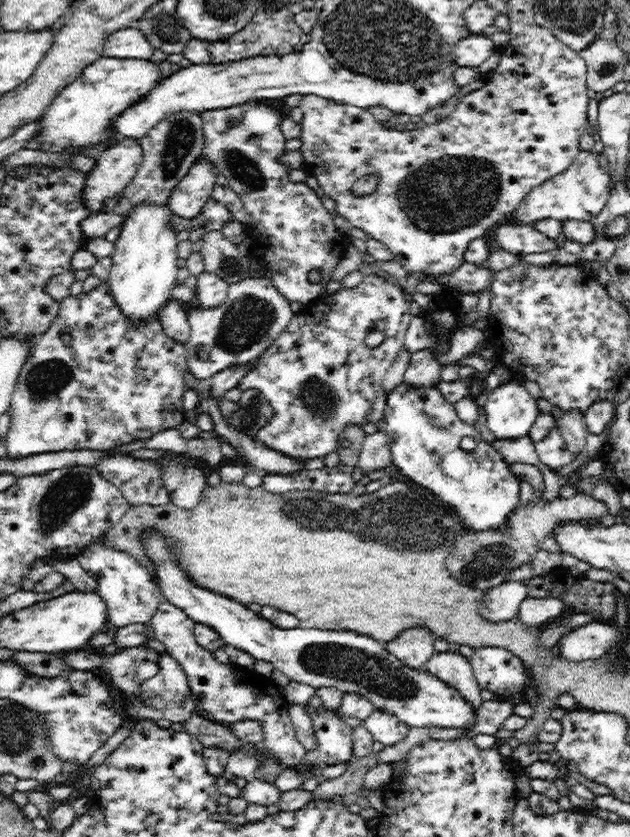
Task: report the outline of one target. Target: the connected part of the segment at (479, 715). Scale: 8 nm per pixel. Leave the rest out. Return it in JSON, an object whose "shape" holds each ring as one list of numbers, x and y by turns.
{"shape":[[511,699,483,700,482,704,475,709,476,724,472,725,470,732,458,736,473,739,477,734,493,735,502,728,504,720,514,715,516,702]]}

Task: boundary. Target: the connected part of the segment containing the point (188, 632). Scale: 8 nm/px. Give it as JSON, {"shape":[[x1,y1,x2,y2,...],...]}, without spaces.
{"shape":[[168,602,160,604,150,624,155,639,164,644,166,652,184,669,199,713,208,720,228,722,230,725,240,721,259,722,264,731,264,749,276,756,284,768,307,765,308,751,296,738,289,715,292,704,271,677,260,676,251,668,219,662,213,651,197,643,193,634,195,623,176,605]]}

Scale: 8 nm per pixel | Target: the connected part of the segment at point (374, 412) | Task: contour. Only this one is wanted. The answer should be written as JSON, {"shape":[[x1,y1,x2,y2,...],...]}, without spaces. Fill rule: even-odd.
{"shape":[[373,273,367,274,355,288,342,287,334,294,324,294,304,304,301,311,292,317,287,329,238,383,237,387,243,391,260,390,273,408,270,422,256,434,257,441,292,458,322,458,338,448,339,436,345,426,383,420,387,394,382,388,382,380,402,350,412,318,405,292],[374,330,383,332,385,339,378,347,370,348,364,343,364,336]]}

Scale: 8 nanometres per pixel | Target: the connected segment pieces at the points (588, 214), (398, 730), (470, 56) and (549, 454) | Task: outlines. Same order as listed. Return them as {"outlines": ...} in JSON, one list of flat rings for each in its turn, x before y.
{"outlines":[[[582,151,564,172,549,178,527,194,513,213,513,221,524,225,538,224,539,221,547,221,548,218,559,221,591,222,606,206,612,187,613,180,604,154]],[[378,710,370,714,362,724,372,734,374,740,382,742,384,746,398,744,408,736,408,730,411,728,398,717,394,717,392,713]],[[474,34,460,40,453,50,453,62,460,66,468,68,479,67,490,56,492,56,497,47,489,37,479,34]],[[557,426,548,432,544,440,535,442,534,449,538,453,540,462,548,465,552,470,572,462,575,458,574,454,568,450]]]}

